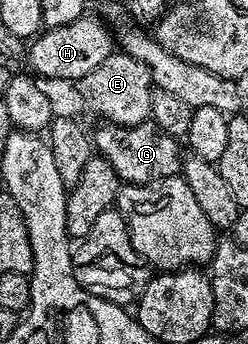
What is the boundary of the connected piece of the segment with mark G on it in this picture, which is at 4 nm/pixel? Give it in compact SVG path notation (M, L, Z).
M146 121L134 127L120 127L117 123L102 122L100 126L97 132L92 132L91 142L96 154L108 161L111 169L115 169L122 184L153 183L180 172L182 144L174 136L163 133L163 129L159 129L156 123Z

